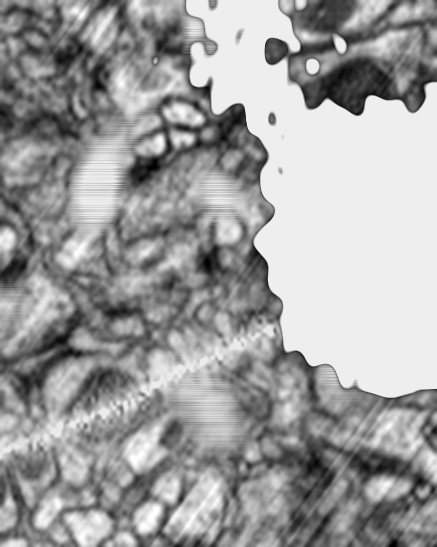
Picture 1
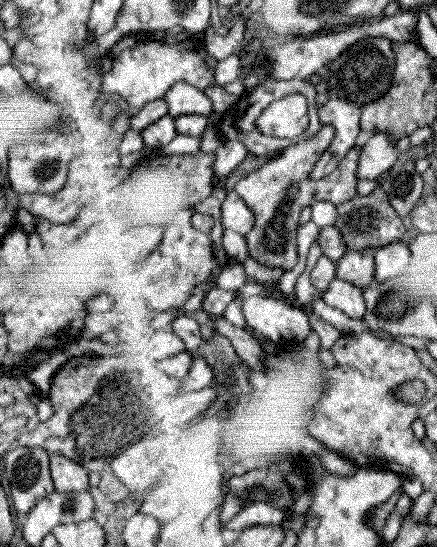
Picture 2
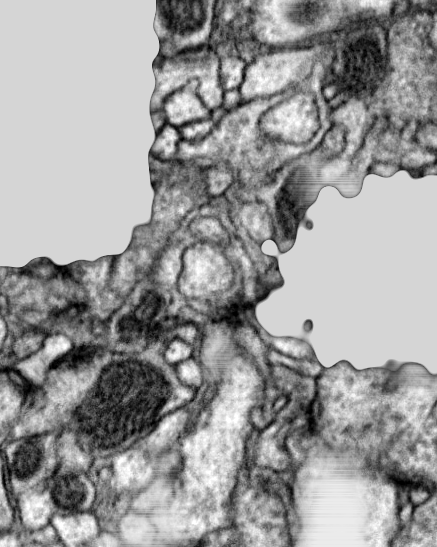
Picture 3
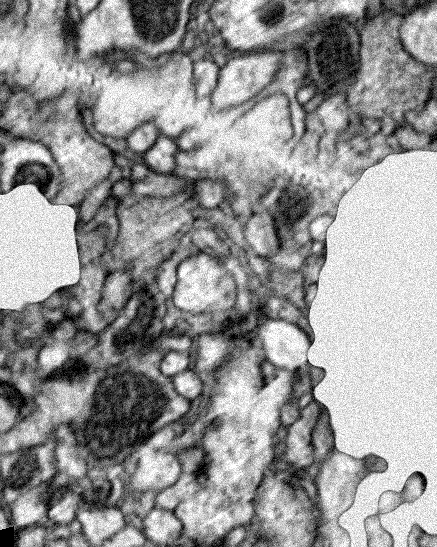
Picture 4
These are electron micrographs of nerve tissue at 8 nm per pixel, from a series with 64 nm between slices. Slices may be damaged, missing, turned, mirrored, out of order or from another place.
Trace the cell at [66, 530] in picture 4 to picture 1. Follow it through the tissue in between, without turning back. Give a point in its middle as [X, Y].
[61, 536]

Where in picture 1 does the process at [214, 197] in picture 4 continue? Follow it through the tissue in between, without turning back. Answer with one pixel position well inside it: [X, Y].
[230, 161]

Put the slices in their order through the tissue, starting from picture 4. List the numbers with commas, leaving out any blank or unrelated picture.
4, 3, 2, 1

